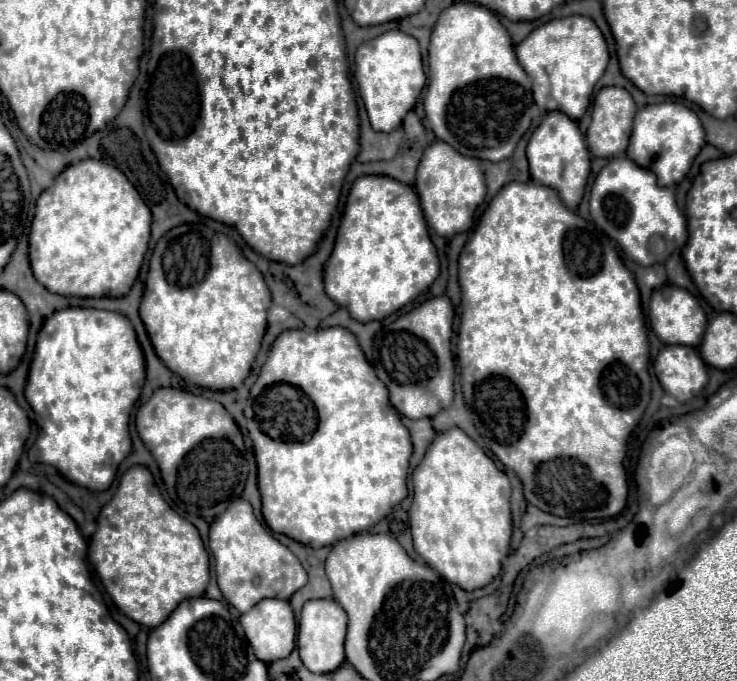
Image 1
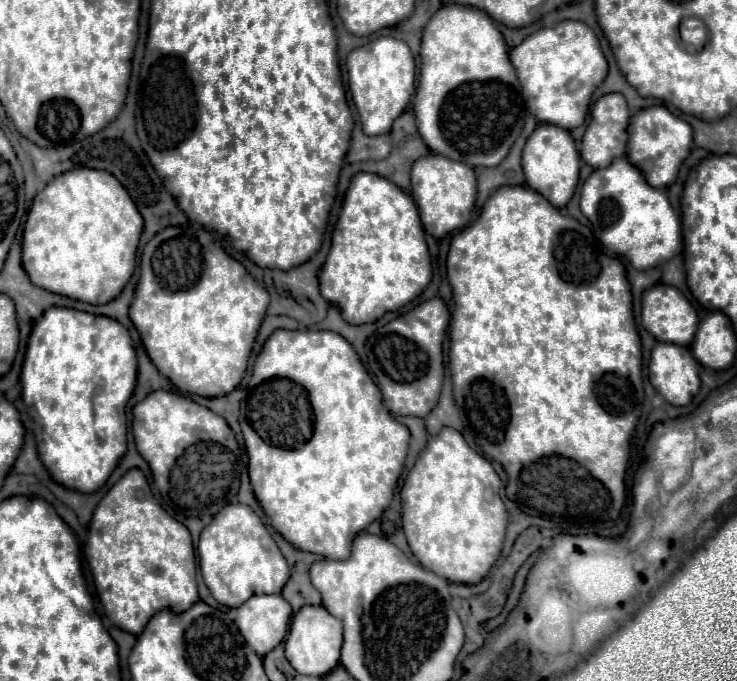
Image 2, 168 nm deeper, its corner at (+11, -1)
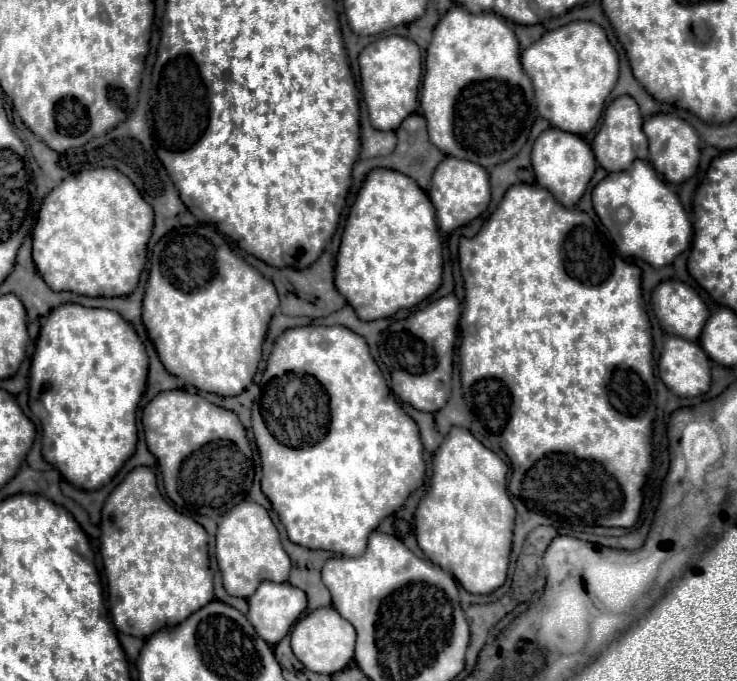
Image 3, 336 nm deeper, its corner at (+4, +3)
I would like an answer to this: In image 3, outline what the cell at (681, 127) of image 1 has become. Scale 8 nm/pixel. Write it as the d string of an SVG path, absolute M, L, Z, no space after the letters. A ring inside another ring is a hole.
M657 114L645 120L643 132L649 138L649 160L663 174L661 178L669 184L679 184L691 178L699 166L699 136L689 122L673 114Z

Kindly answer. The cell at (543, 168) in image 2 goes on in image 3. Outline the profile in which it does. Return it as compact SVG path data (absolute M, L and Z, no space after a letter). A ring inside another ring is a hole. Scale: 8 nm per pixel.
M547 128L533 144L531 164L535 170L535 180L539 186L547 188L563 206L573 208L583 196L593 172L595 172L595 156L585 144L581 136L571 132L563 132L559 128Z

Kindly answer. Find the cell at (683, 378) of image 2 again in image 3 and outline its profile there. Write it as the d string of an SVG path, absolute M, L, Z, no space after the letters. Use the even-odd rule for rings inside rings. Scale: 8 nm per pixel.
M669 336L659 358L659 376L677 396L701 396L711 384L711 360L699 344Z

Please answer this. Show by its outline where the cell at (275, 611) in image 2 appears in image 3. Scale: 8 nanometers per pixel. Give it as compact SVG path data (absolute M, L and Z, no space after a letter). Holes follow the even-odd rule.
M263 582L247 602L247 620L251 620L255 632L267 644L275 646L297 622L297 618L305 610L307 598L303 590L291 586L289 582Z

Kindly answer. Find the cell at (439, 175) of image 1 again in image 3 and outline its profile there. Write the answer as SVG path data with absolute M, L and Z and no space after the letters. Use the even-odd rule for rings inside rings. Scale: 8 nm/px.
M447 156L443 162L437 164L437 168L431 176L431 186L429 186L427 194L435 206L439 228L443 232L453 232L455 228L475 220L481 212L487 210L489 200L491 200L489 174L479 164L471 164L469 160L459 160L455 156Z

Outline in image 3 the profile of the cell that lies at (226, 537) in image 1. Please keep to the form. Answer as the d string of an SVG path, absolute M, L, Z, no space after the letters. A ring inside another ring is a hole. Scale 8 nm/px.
M243 502L223 516L217 528L215 558L217 558L217 566L223 576L223 588L227 590L227 594L245 598L245 600L255 592L255 588L263 580L271 580L277 584L287 582L289 570L291 570L291 560L281 546L279 532L273 520L269 518L265 508L253 502Z

